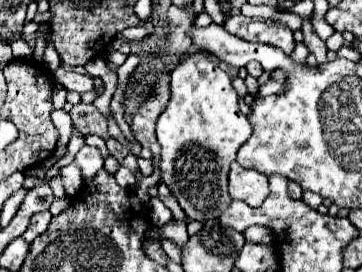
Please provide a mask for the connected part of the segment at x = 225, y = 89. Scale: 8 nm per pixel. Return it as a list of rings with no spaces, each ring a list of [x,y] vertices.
[[[203,53],[189,55],[171,71],[171,99],[157,119],[161,177],[189,219],[209,221],[227,209],[231,203],[227,193],[229,165],[251,133],[253,127],[239,109],[239,97],[227,71],[207,61]]]

